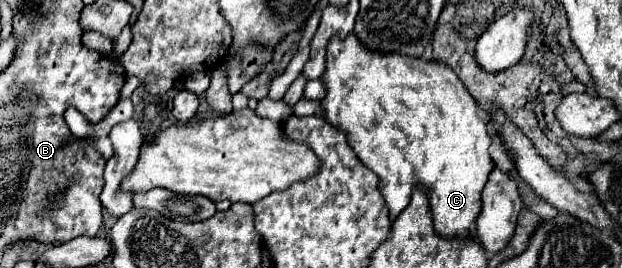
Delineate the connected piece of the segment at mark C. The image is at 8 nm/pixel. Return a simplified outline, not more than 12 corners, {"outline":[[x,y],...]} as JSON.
{"outline":[[327,44],[323,116],[379,176],[467,236],[487,122],[443,62]]}

